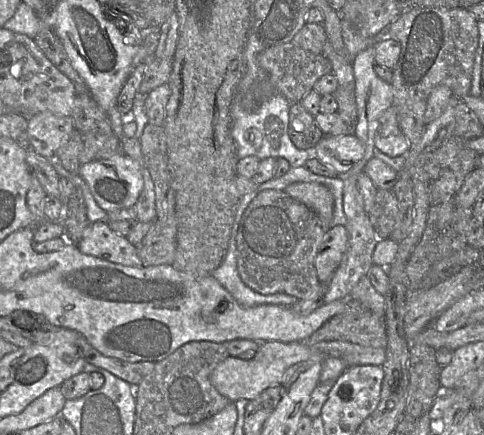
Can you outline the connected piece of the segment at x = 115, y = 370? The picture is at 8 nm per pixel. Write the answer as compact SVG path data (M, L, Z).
M83 336L78 338L78 346L88 364L108 370L130 385L138 385L155 368L154 362L126 362L105 356L93 348Z

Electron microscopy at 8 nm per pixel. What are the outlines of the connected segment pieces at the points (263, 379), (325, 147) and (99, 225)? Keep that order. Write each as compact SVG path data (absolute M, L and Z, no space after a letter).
M263 342L260 343L259 351L251 360L241 360L228 356L221 361L211 374L211 383L230 402L235 402L239 399L252 400L267 388L281 385L285 371L291 366L307 360L323 361L324 358L326 356L322 353L315 353L306 342Z
M354 134L324 136L314 149L314 156L332 167L339 176L346 176L364 155L364 145Z
M106 220L91 224L77 246L85 255L128 267L143 267L135 246L127 237L114 232Z

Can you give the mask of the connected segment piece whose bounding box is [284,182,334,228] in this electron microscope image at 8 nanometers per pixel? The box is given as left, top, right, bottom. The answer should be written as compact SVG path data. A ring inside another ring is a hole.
M295 182L284 191L306 205L326 226L331 227L334 200L332 193L326 186L314 182Z

